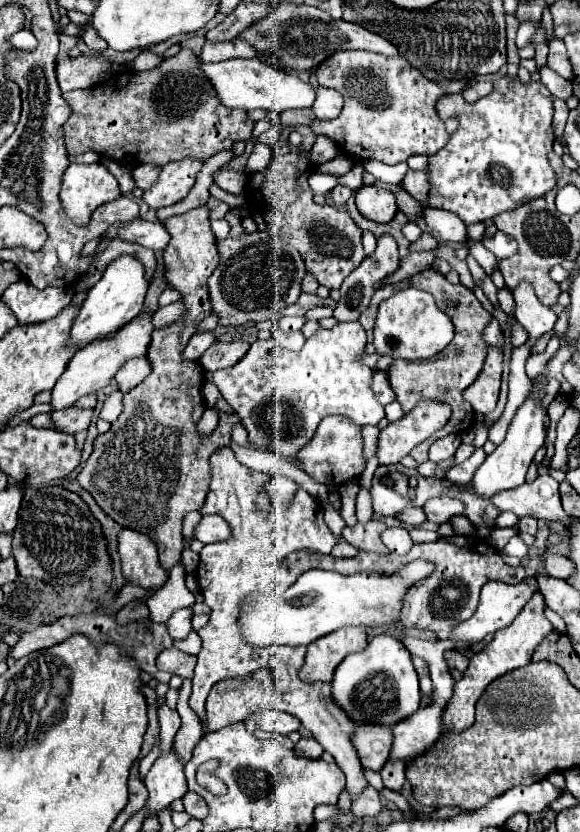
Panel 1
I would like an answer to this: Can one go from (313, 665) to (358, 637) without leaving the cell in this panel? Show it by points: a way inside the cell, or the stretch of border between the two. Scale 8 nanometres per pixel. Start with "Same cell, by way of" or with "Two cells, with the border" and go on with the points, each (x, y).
Same cell, by way of (319, 658), (324, 643), (330, 641)

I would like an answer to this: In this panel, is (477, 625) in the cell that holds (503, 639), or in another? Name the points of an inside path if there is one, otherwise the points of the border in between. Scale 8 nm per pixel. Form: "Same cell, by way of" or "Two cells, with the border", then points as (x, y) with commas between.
Two cells, with the border (495, 633), (495, 631), (509, 626), (520, 613), (520, 610), (531, 600), (531, 597), (539, 591)

